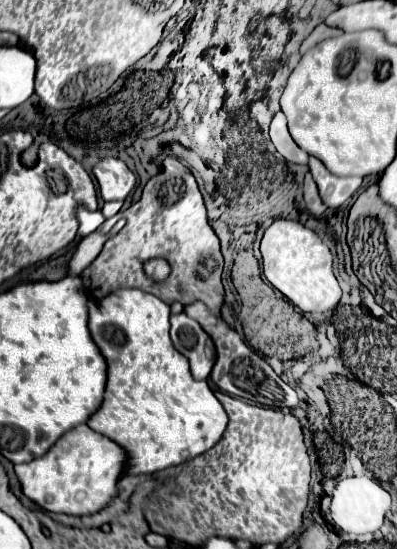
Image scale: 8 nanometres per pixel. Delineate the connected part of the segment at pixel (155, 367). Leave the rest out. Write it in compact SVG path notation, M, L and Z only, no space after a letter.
M119 289L119 291L115 291L115 293L107 295L105 299L101 299L99 303L97 303L97 301L89 301L89 329L91 329L93 341L97 343L97 347L99 347L101 353L103 353L103 357L107 359L107 389L105 389L105 399L103 399L101 409L87 421L87 425L89 425L93 431L97 431L97 433L109 437L111 441L115 441L117 445L123 447L123 451L125 451L125 455L127 455L127 463L125 463L125 465L127 465L127 469L125 469L127 475L155 473L155 471L167 469L167 467L171 467L171 465L179 465L179 463L181 463L181 451L187 449L187 451L191 453L191 457L197 457L197 455L209 451L209 449L223 437L223 433L225 433L225 429L227 429L229 417L227 417L227 413L225 413L225 409L223 409L223 405L221 405L221 401L215 397L215 391L209 387L209 383L207 383L207 381L195 381L195 379L191 377L187 357L183 357L183 355L173 347L173 343L171 343L171 339L169 339L169 305L167 305L167 303L163 303L163 301L157 299L155 295L145 293L145 291L141 291L141 289Z

